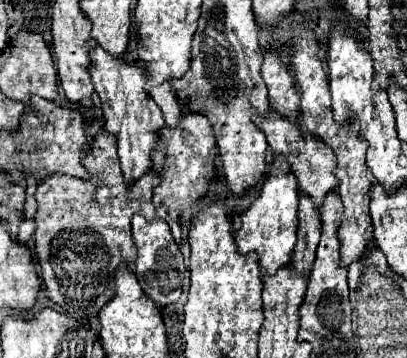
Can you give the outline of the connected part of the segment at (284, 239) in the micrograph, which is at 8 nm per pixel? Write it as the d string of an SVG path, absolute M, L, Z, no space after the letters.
M275 158L269 176L265 178L261 190L257 192L251 208L241 216L241 228L237 230L235 242L239 254L255 252L259 256L259 266L263 274L275 274L279 268L291 264L293 246L297 240L297 206L299 206L299 192L295 188L295 176L281 158Z

